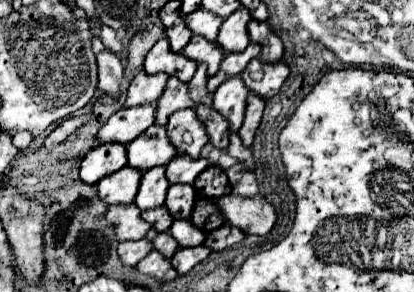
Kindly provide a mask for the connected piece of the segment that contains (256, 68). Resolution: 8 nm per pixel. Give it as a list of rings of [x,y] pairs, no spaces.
[[[252,59],[240,77],[252,93],[260,95],[262,99],[270,99],[280,91],[288,73],[290,73],[290,69],[282,61],[268,65],[258,59]]]

